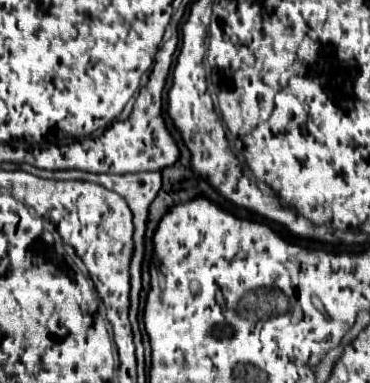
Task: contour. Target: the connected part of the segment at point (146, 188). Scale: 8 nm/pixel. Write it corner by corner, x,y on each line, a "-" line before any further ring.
82,172
82,180
90,180
96,184
102,184
104,188
110,188
112,192
120,194
128,208
132,210
134,218
134,240
142,242
144,238
144,228
146,228
146,216
148,216
148,206
156,198
162,178
160,172
138,172
138,174
88,174

